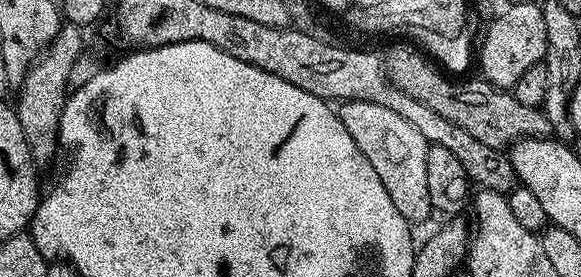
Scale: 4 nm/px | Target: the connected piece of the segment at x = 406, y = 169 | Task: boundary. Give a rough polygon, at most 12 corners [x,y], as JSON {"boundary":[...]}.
{"boundary":[[344,100],[346,132],[409,224],[433,217],[428,141],[398,112]]}

